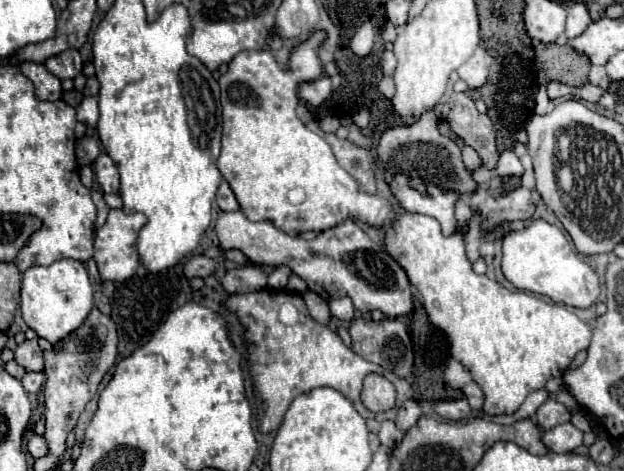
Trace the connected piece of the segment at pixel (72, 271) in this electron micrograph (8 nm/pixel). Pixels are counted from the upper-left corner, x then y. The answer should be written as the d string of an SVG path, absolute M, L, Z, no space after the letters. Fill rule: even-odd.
M57 260L51 266L33 266L23 274L23 284L21 284L21 312L23 320L29 328L37 332L37 336L49 340L51 344L57 344L65 336L69 336L73 330L77 330L87 314L93 308L93 286L89 282L85 264L79 260Z

